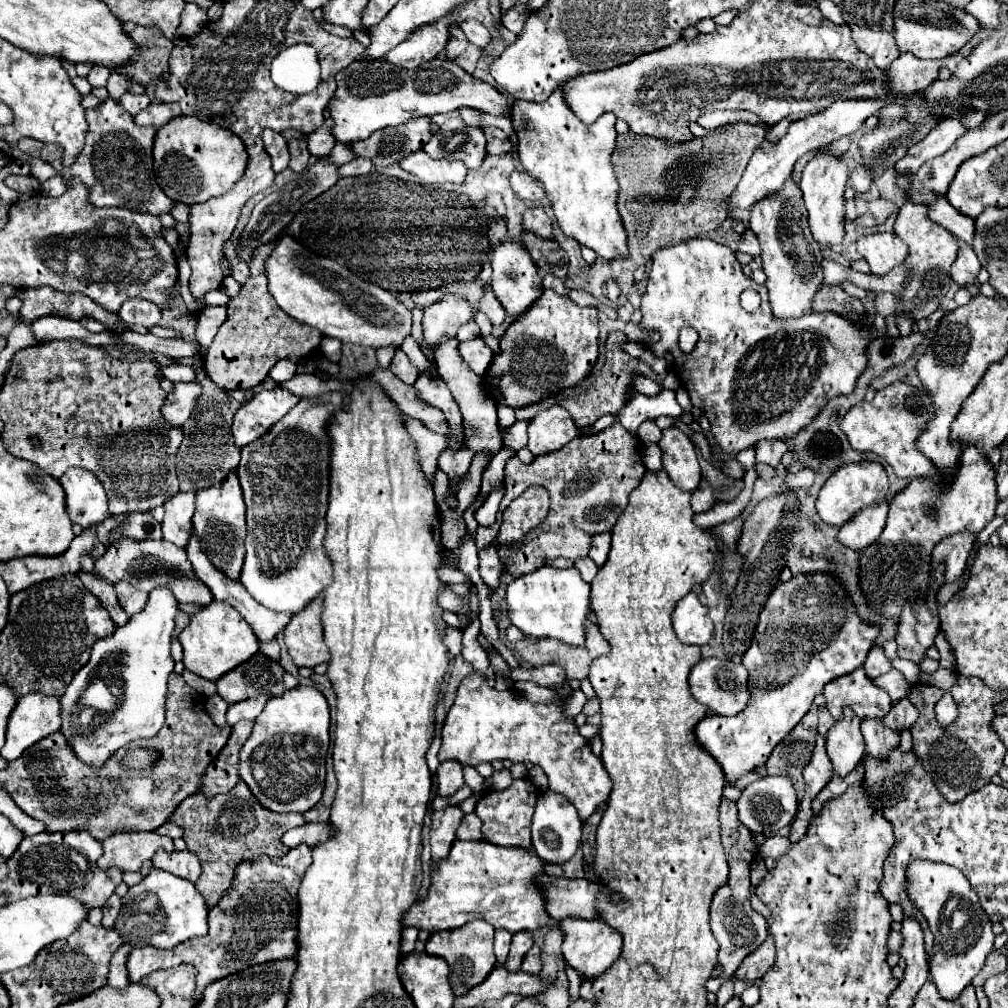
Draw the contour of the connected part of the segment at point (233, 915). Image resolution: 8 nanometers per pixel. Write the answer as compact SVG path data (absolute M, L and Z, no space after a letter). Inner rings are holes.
M305 843L291 849L281 859L259 857L255 861L239 863L235 871L233 887L211 909L209 933L199 939L187 939L179 943L175 949L157 949L151 945L133 949L127 957L129 981L137 983L141 981L141 977L153 973L155 969L171 969L175 965L187 963L197 969L197 983L199 983L197 991L203 991L209 983L219 981L227 975L233 975L241 965L255 965L255 963L267 963L273 959L293 957L297 953L295 931L297 931L297 921L299 921L297 891L299 891L303 873L307 871L309 865L311 865L311 847L307 847ZM245 915L253 917L255 921L245 919ZM261 921L263 921L263 929L259 931ZM237 945L241 945L241 949L247 949L247 953L255 951L249 961L241 963L237 959L237 955L241 955L241 951L237 951Z

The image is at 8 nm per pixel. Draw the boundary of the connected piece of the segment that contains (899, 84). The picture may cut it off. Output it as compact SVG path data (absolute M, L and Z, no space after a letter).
M911 53L899 55L899 59L891 63L891 67L883 69L889 99L895 101L899 97L919 93L937 79L937 71L941 65L943 61L937 59L919 59Z

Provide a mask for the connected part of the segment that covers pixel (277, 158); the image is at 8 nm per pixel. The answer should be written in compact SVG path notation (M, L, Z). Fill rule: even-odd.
M271 129L263 131L263 141L265 141L265 149L273 159L273 171L281 173L283 169L287 169L289 165L289 149L287 149L287 141L281 133L275 133Z

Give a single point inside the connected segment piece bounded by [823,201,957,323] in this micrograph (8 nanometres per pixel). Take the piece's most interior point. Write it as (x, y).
(921, 282)

